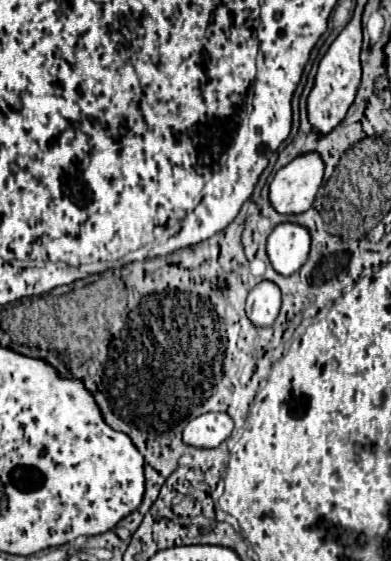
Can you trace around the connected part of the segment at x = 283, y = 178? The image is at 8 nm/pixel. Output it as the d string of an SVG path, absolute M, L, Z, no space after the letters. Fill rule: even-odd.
M305 154L283 166L269 184L271 208L279 214L301 214L311 208L323 180L319 154Z

